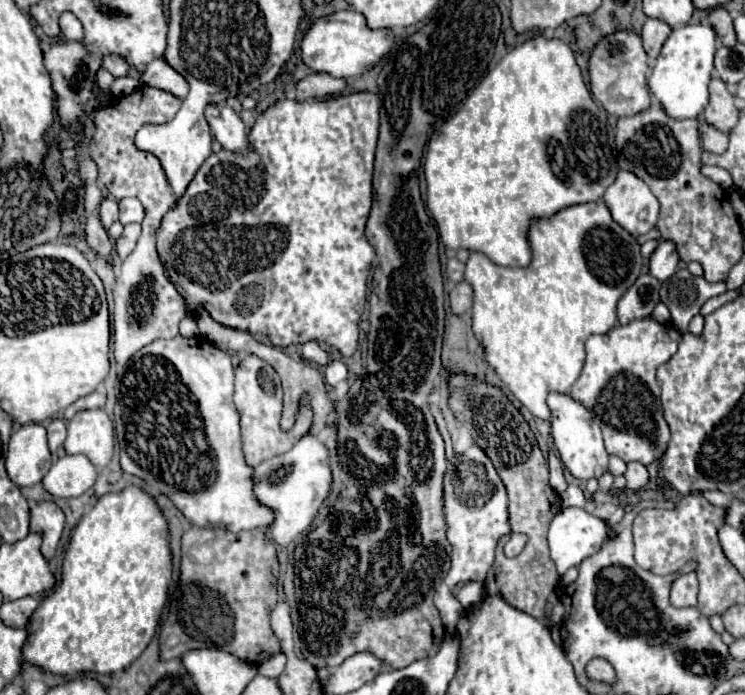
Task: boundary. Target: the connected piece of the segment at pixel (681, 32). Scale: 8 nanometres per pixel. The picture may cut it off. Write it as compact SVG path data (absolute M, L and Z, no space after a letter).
M685 24L667 38L661 54L657 56L657 64L649 76L649 88L655 98L663 104L667 116L673 120L697 118L705 104L709 102L709 80L713 72L713 56L717 50L715 30L707 24Z

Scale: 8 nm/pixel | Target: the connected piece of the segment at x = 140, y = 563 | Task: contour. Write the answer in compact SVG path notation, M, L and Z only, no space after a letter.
M129 486L119 494L105 494L97 500L97 504L91 508L91 512L87 512L81 522L75 526L75 536L71 534L69 540L69 548L65 552L63 558L63 570L61 570L61 584L55 586L55 590L51 594L47 594L41 602L41 606L33 612L33 616L27 622L27 632L29 638L23 646L23 660L41 668L43 672L55 674L55 676L75 676L75 674L87 674L87 672L97 672L97 674L115 674L119 670L125 670L129 664L133 664L141 652L147 648L147 644L151 642L157 626L159 626L159 618L161 618L161 610L165 606L167 600L167 590L169 590L169 582L171 582L171 550L169 550L169 528L167 528L167 520L163 518L157 502L145 494L143 490Z

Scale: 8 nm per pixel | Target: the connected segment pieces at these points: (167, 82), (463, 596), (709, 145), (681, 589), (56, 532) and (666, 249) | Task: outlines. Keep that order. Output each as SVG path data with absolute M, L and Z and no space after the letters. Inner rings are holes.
M163 58L153 60L145 72L141 74L141 82L159 90L165 90L177 98L185 98L189 92L189 84L181 74L177 74Z
M469 582L459 590L457 600L461 602L461 606L465 610L471 610L471 608L477 608L483 602L483 592L485 592L483 582Z
M701 124L699 126L699 134L701 134L701 142L703 142L703 148L707 152L713 152L713 154L723 154L727 150L727 142L729 142L729 136L709 124Z
M681 574L671 586L671 604L681 606L697 606L697 574Z
M39 502L31 506L31 532L43 536L41 552L45 560L51 560L51 556L55 554L55 548L63 532L63 524L65 524L65 516L57 504Z
M659 242L657 250L653 252L651 260L649 260L649 272L657 278L657 280L667 280L669 276L675 274L679 264L679 256L675 250L673 242Z

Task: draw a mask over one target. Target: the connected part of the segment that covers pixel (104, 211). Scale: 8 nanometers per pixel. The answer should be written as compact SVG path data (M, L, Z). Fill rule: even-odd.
M105 198L101 204L101 222L105 228L109 228L113 222L117 222L119 212L117 212L117 200Z

